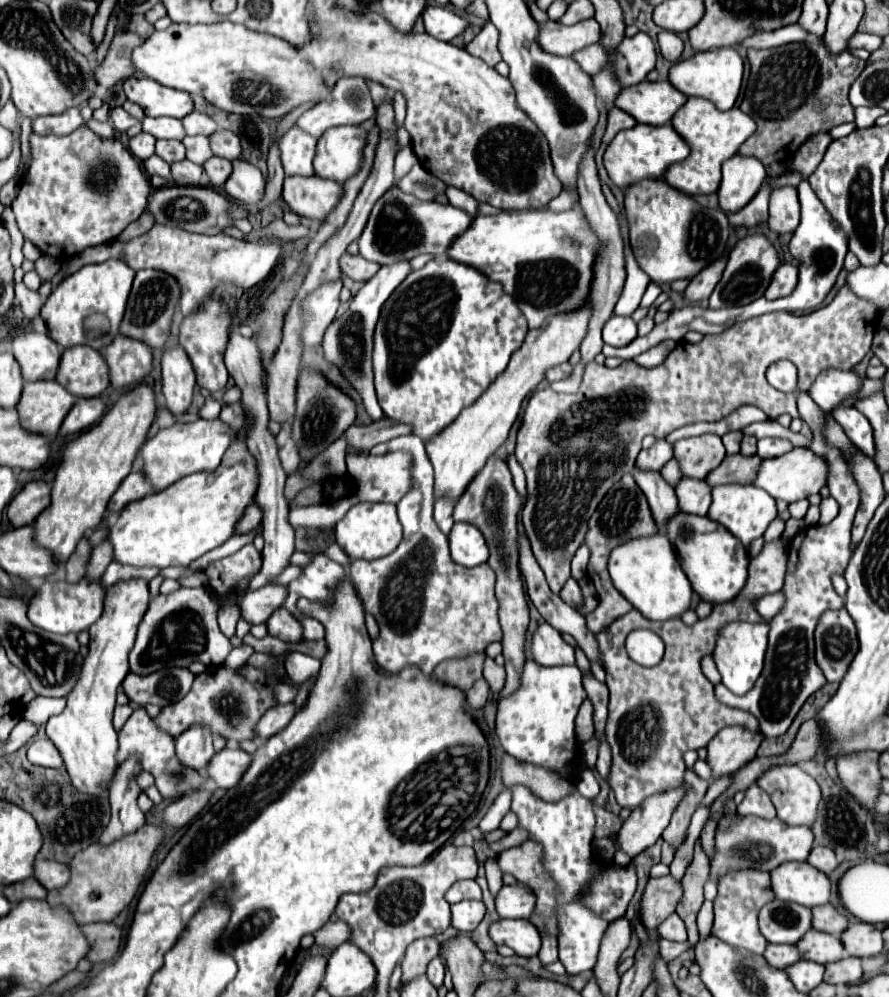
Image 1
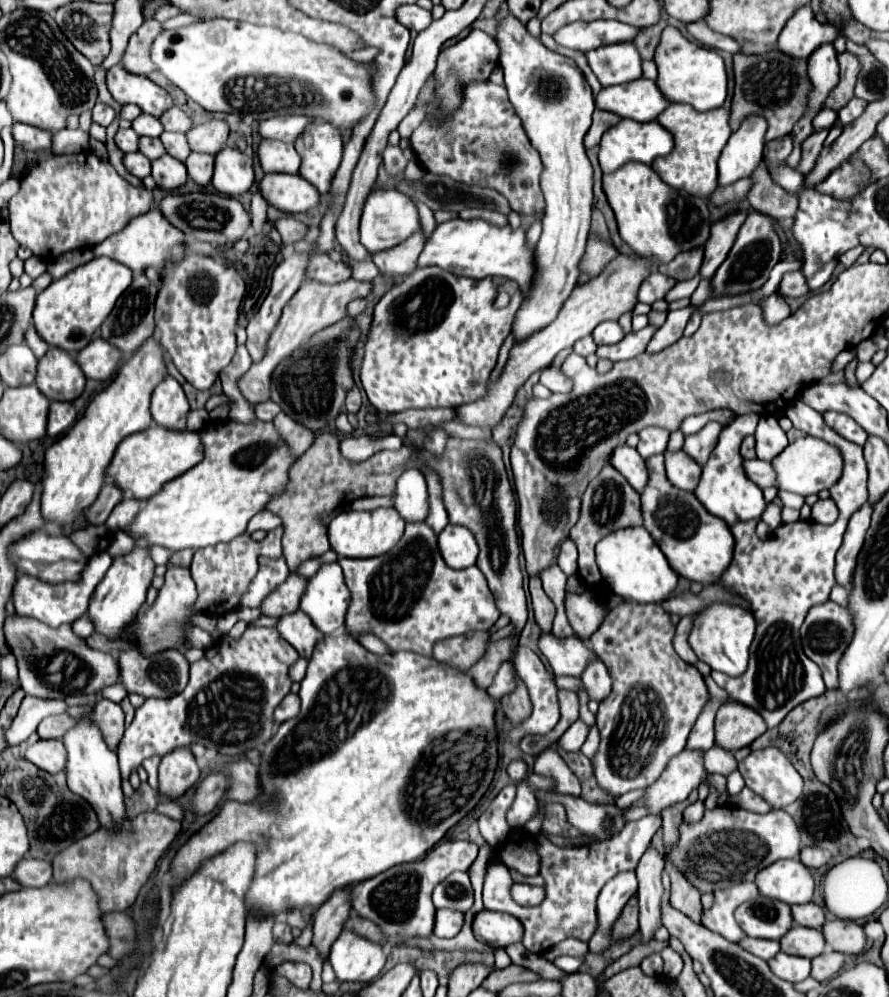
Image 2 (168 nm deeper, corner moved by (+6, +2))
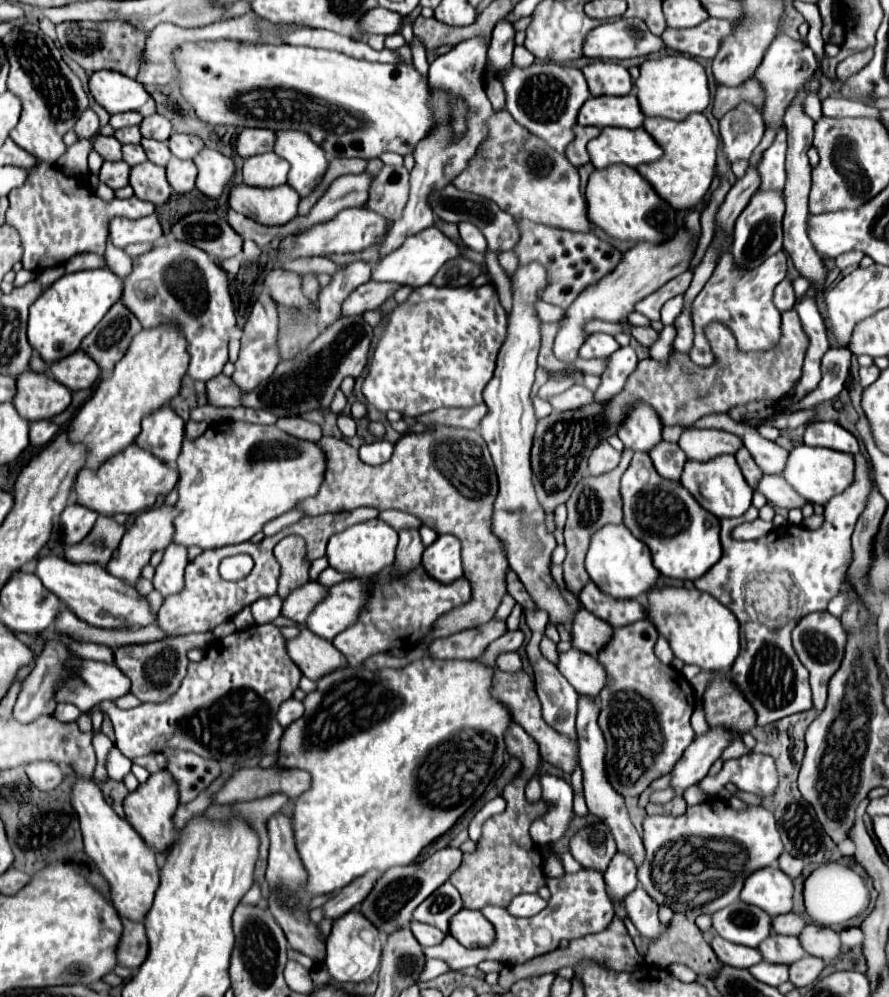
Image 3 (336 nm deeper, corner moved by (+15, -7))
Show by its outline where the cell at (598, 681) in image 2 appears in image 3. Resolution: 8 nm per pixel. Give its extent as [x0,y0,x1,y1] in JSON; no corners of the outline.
[577,696,645,866]

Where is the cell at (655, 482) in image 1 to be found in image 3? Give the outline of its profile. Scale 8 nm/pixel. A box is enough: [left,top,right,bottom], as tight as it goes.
[589,442,621,474]

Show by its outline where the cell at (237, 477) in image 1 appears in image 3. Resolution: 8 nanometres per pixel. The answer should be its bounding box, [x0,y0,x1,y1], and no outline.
[173,422,325,550]

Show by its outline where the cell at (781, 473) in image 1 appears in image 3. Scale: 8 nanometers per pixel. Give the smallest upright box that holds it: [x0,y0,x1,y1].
[783,444,855,504]

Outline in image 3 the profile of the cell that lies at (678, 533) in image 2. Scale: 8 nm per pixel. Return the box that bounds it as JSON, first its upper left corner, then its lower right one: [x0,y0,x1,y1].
[621,454,719,580]

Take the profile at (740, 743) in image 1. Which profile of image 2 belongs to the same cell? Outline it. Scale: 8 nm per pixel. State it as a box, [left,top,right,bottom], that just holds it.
[716,703,766,753]

